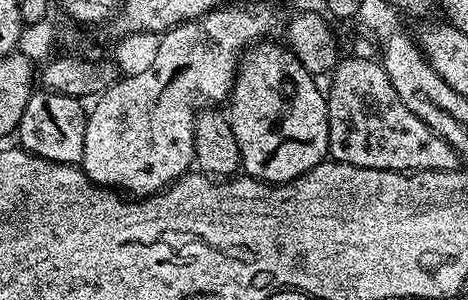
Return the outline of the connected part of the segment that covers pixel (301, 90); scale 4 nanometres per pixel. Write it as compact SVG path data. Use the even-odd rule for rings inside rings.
M256 43L247 50L239 59L239 70L235 72L235 86L231 88L231 96L229 98L229 118L233 131L233 135L237 139L237 147L240 151L241 169L248 177L255 177L259 181L266 181L268 185L286 185L293 179L297 179L301 175L305 175L313 167L317 167L328 156L329 145L329 116L327 111L328 98L325 96L324 90L319 90L320 83L309 71L302 66L301 62L294 56L291 50L282 45L267 45L271 43Z

